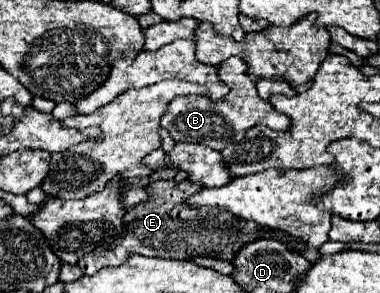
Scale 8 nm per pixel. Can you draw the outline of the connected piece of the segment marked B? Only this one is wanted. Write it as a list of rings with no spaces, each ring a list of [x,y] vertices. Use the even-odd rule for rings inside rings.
[[[231,56],[229,60],[221,62],[217,66],[217,72],[221,76],[221,82],[231,88],[231,92],[221,98],[221,100],[209,100],[205,96],[177,96],[169,102],[169,108],[165,110],[165,116],[161,116],[161,128],[169,130],[169,134],[177,142],[197,142],[205,144],[213,150],[221,150],[227,144],[233,144],[243,138],[247,128],[253,128],[257,124],[275,128],[275,130],[285,130],[289,126],[289,118],[277,112],[267,100],[263,100],[257,90],[255,82],[247,74],[247,64],[245,60]]]

